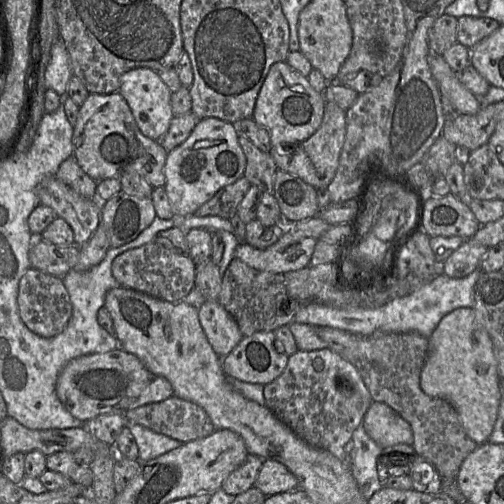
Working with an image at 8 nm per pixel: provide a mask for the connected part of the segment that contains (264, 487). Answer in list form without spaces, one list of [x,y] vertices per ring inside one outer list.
[[[267,459],[263,460],[254,486],[265,496],[272,496],[299,489],[299,481],[284,464]]]

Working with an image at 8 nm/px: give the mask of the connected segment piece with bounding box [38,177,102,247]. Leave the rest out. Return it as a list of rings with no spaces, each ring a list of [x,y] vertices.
[[[56,177],[39,185],[38,198],[40,204],[52,208],[69,224],[78,247],[88,242],[101,222],[102,202],[97,197],[82,197]]]

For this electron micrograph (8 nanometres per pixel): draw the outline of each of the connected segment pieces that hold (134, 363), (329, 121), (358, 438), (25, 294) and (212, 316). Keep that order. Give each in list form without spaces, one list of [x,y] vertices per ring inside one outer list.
[[[121,347],[106,353],[90,354],[69,361],[59,373],[56,394],[75,418],[87,422],[99,415],[127,412],[173,396],[170,382],[150,372],[134,355]]]
[[[326,102],[319,128],[305,141],[284,148],[284,151],[271,149],[269,152],[277,170],[297,176],[316,189],[327,188],[335,176],[339,157],[346,136],[346,111],[333,102]]]
[[[362,423],[353,432],[352,441],[354,446],[348,455],[351,471],[360,493],[369,499],[382,487],[377,464],[383,448],[367,434]]]
[[[29,268],[19,281],[17,304],[25,326],[33,333],[52,338],[64,331],[72,316],[72,304],[62,277]]]
[[[205,301],[199,308],[198,317],[208,342],[221,358],[243,338],[236,321],[218,301]]]

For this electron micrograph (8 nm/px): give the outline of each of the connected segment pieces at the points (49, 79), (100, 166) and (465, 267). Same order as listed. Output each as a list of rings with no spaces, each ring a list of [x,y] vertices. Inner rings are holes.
[[[59,38],[52,47],[51,57],[45,72],[46,89],[55,91],[59,96],[67,95],[67,84],[73,76],[67,49],[63,41]]]
[[[118,91],[88,95],[79,107],[72,144],[77,163],[95,181],[137,173],[153,188],[165,185],[164,164],[168,152],[157,141],[141,133],[126,100]]]
[[[467,239],[441,266],[441,273],[451,278],[464,278],[478,269],[488,248]]]

